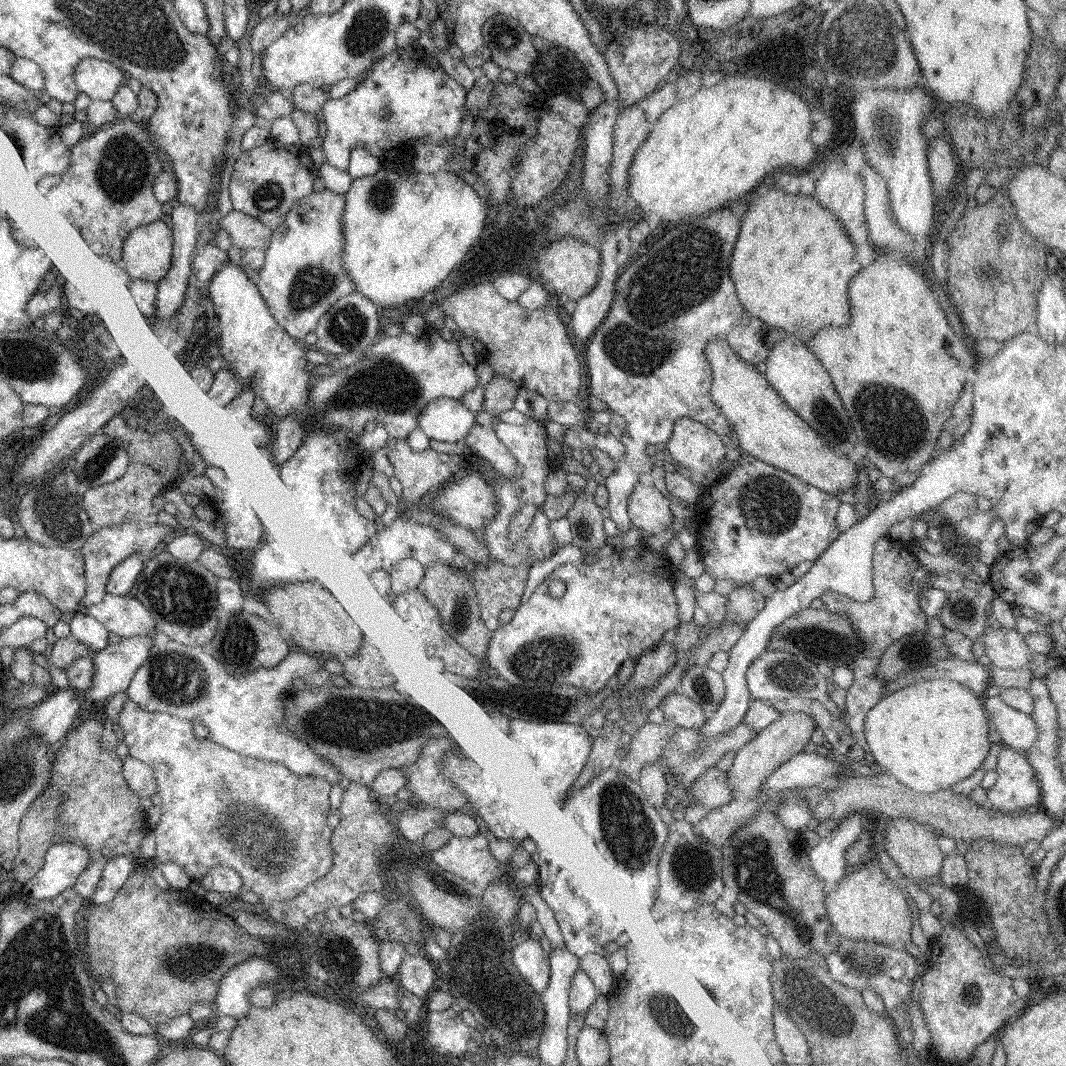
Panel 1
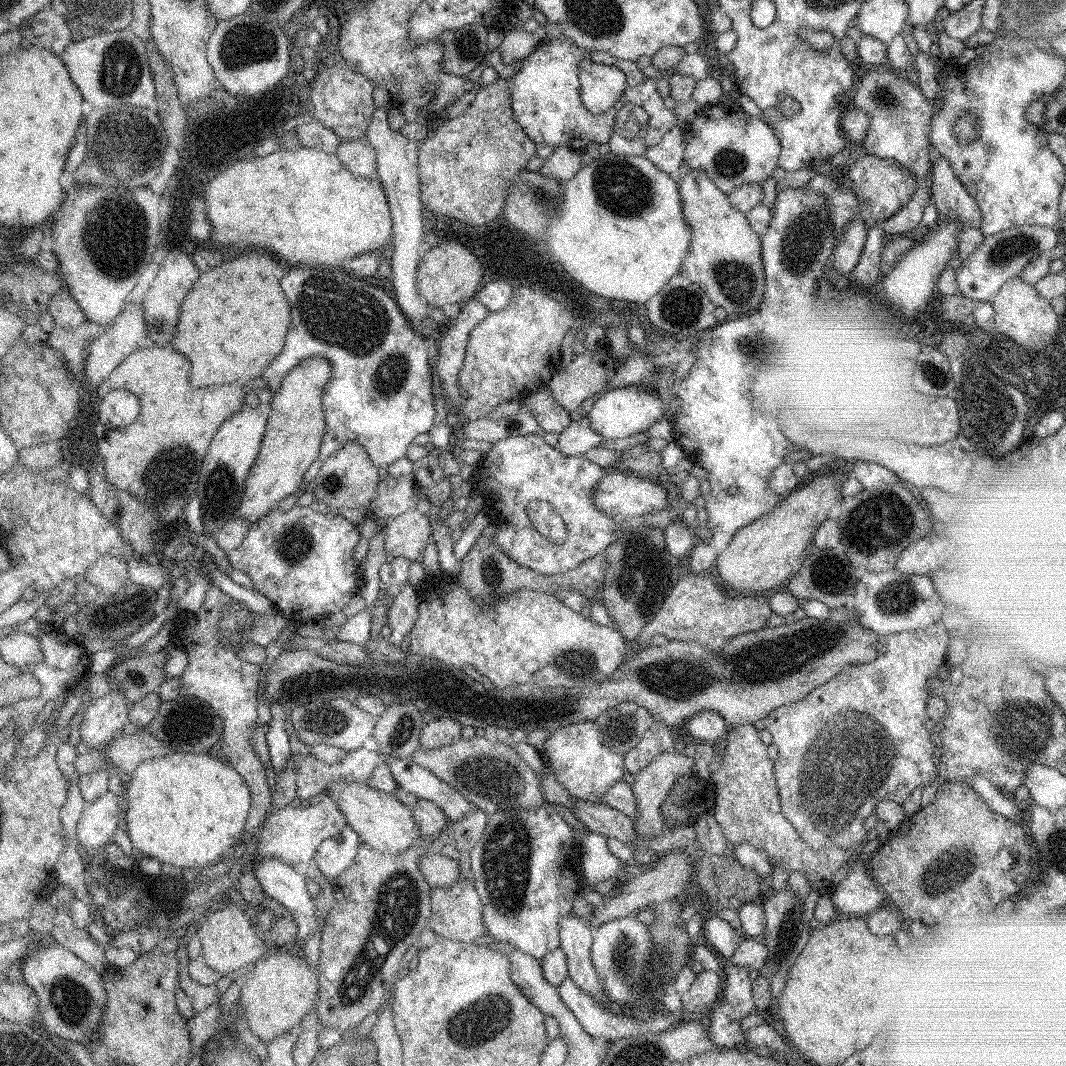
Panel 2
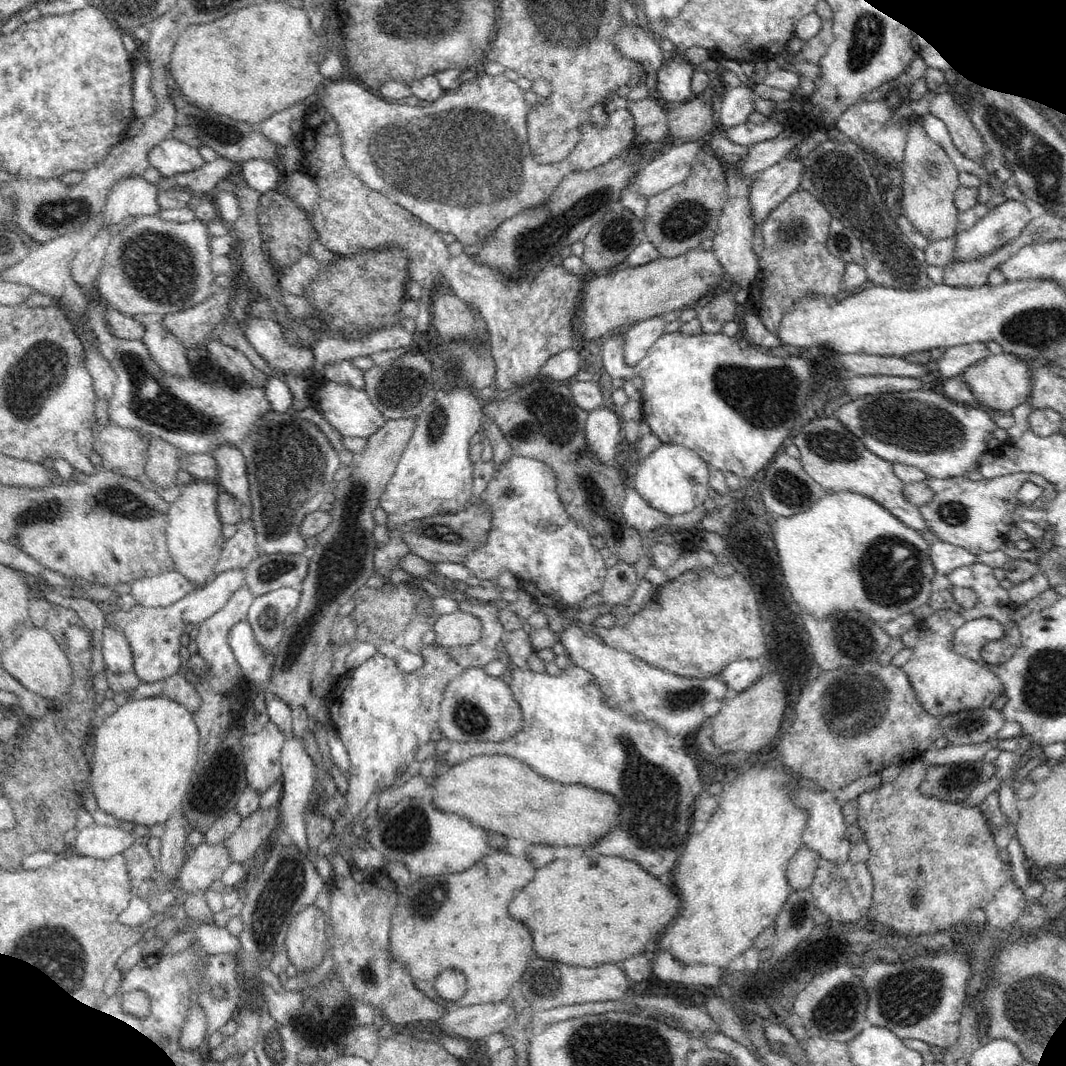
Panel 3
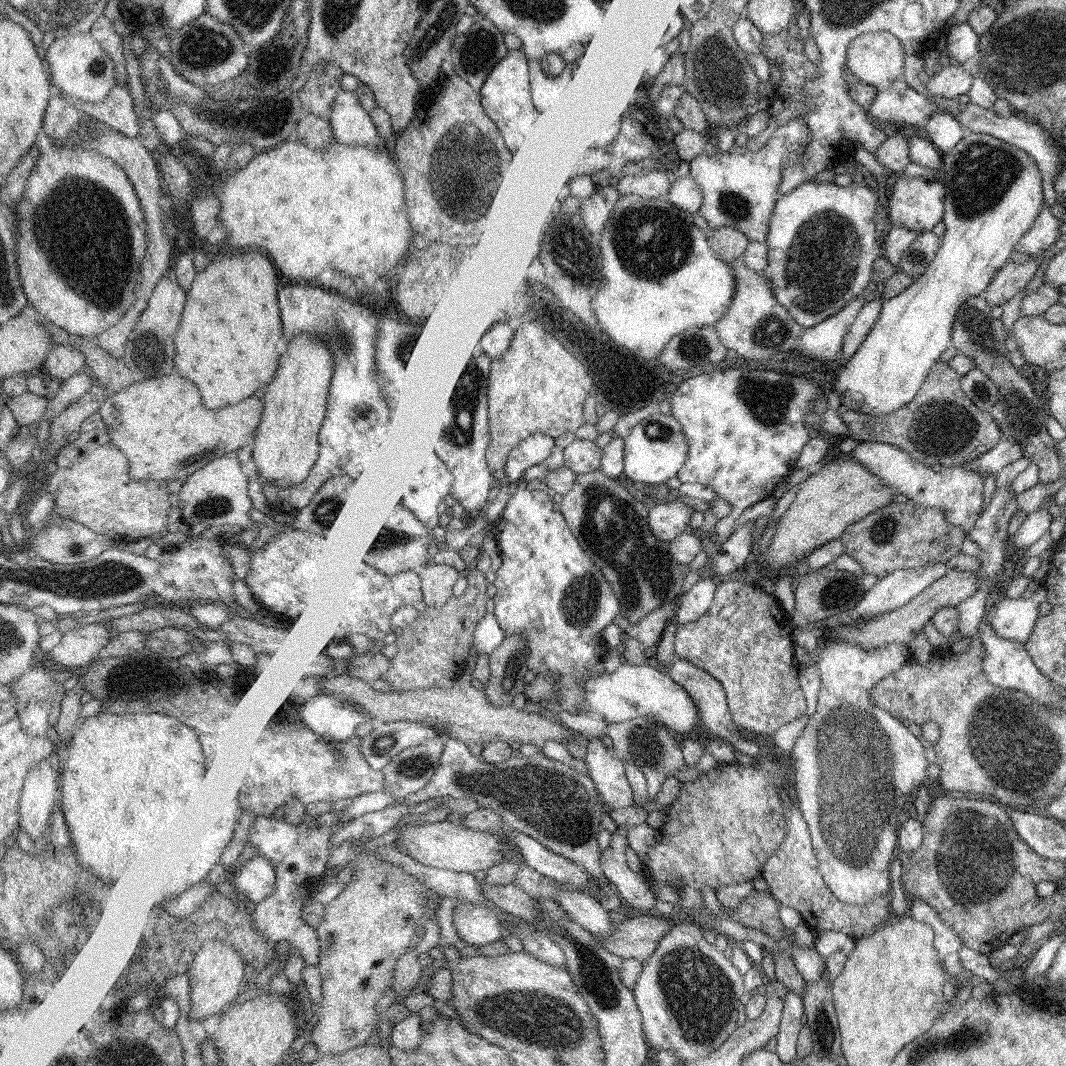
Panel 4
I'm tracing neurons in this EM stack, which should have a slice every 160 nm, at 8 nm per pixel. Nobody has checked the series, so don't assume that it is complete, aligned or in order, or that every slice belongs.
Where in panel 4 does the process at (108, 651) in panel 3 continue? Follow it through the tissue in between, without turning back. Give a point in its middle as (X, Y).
(255, 880)

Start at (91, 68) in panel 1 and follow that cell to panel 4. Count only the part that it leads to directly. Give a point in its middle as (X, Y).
(877, 59)

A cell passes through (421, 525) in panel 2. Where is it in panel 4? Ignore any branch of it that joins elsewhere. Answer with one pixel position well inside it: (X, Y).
(437, 581)

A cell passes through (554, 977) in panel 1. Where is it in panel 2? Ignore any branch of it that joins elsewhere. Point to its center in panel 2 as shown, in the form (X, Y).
(575, 939)

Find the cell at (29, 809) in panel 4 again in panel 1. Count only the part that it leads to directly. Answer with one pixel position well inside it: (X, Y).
(1018, 730)

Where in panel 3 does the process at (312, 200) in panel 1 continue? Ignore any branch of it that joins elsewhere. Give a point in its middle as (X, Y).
(836, 461)

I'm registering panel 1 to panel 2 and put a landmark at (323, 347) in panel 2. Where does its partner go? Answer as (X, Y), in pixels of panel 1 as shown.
(700, 309)

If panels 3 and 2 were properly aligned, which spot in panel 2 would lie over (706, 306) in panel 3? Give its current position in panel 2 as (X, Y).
(808, 452)

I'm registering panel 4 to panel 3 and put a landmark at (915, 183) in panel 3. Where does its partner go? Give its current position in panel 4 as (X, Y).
(1060, 356)

